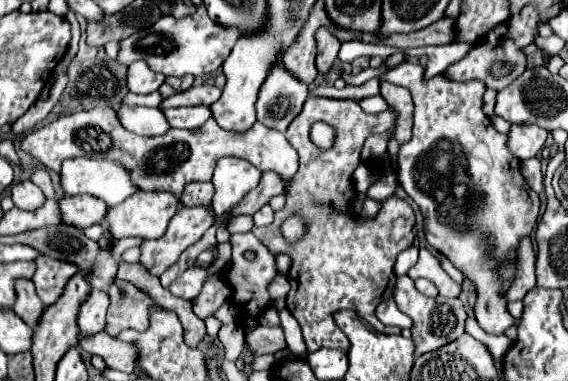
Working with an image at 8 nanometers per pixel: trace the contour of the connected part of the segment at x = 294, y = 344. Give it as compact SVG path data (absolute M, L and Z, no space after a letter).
M284 308L280 310L280 322L282 322L282 328L284 328L284 334L286 334L286 344L288 344L288 350L296 356L302 356L306 354L306 344L302 340L302 332L300 332L300 326L298 322L292 318L292 314Z

